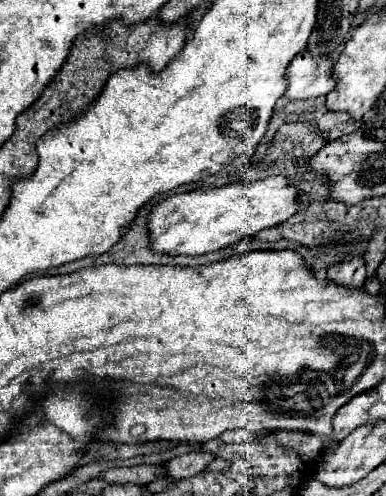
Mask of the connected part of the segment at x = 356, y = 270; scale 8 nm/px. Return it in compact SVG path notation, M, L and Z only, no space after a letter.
M346 258L344 262L338 262L328 268L328 278L334 282L346 284L348 288L360 288L366 280L366 262L364 258Z

